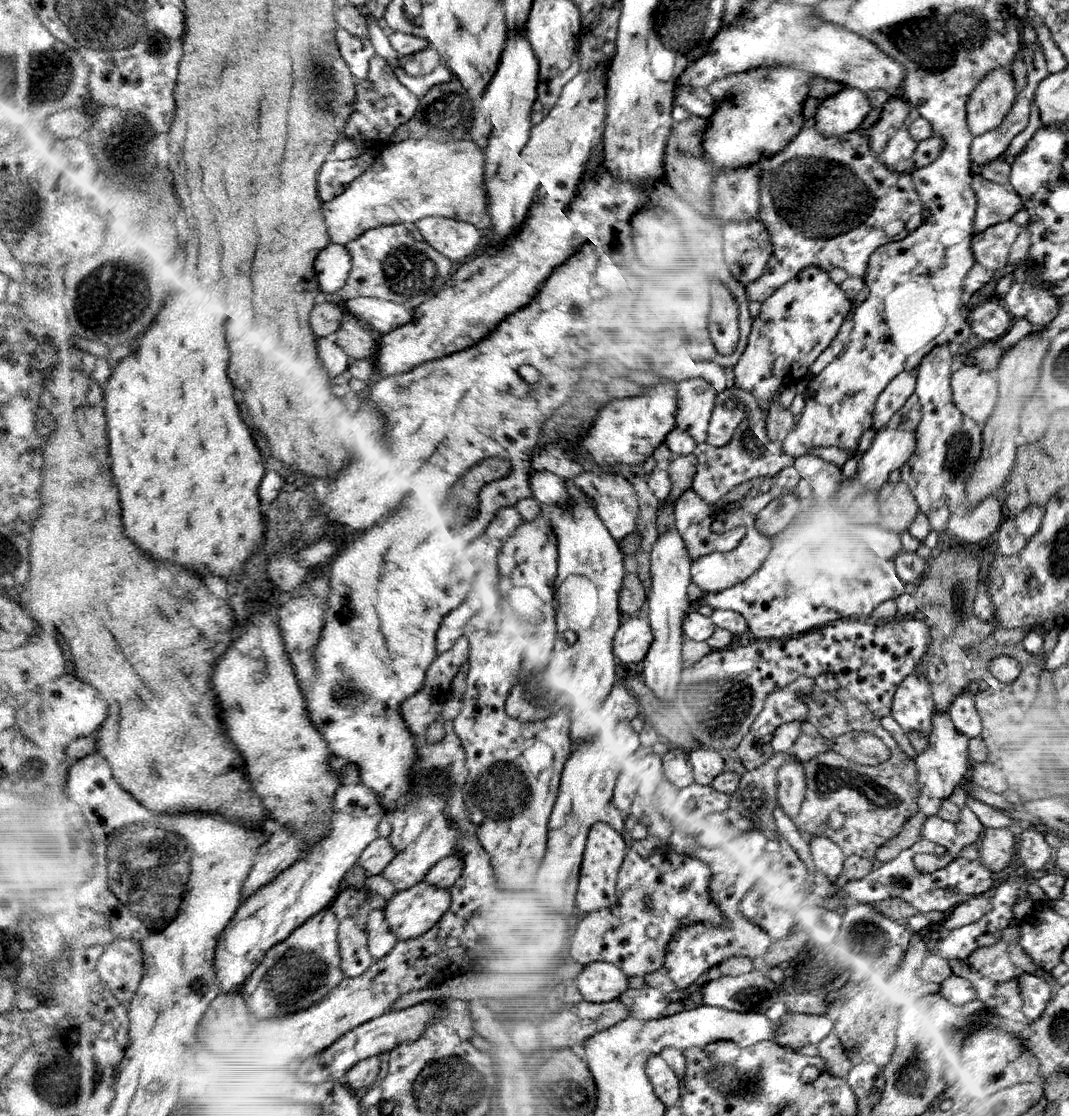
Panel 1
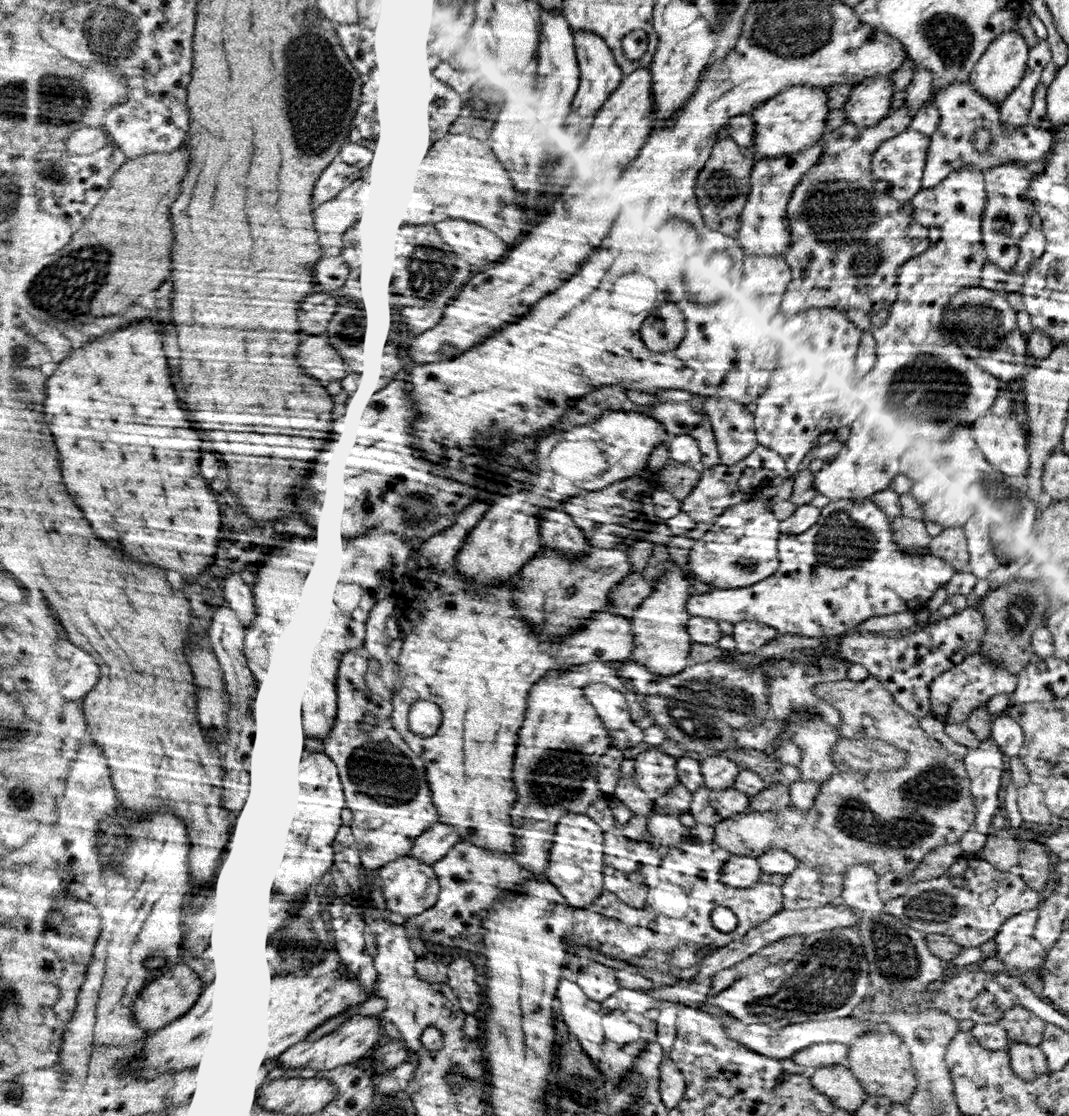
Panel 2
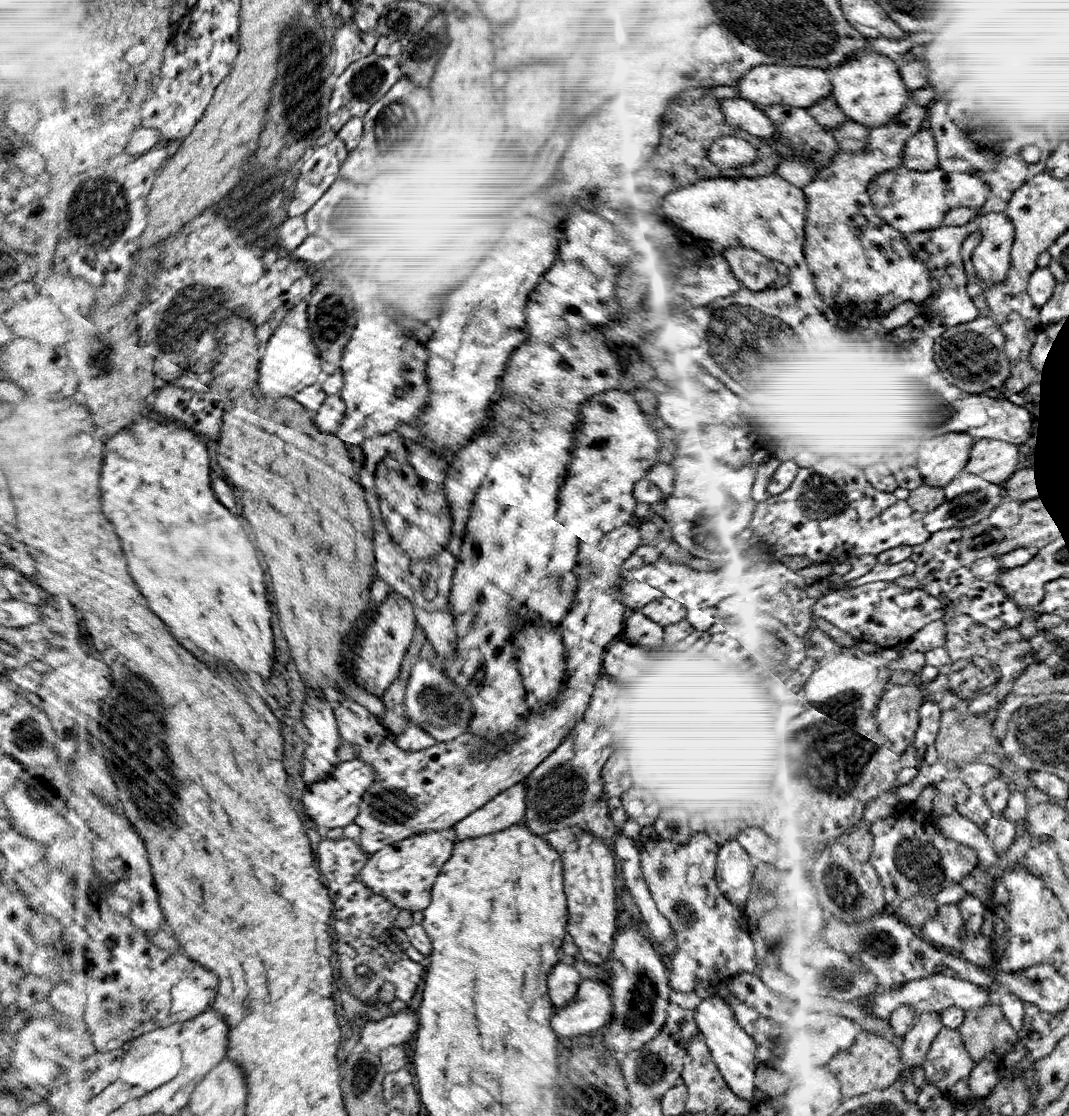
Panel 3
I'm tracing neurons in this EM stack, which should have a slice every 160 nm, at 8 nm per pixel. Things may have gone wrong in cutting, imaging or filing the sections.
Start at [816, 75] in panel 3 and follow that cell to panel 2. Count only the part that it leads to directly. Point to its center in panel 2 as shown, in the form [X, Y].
[792, 122]

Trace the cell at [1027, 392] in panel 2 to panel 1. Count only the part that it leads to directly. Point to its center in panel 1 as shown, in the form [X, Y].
[1020, 368]

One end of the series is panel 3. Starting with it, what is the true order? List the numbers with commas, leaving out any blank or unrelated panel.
3, 2, 1

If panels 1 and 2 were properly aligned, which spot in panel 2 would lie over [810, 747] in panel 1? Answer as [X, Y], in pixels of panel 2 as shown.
[837, 754]

